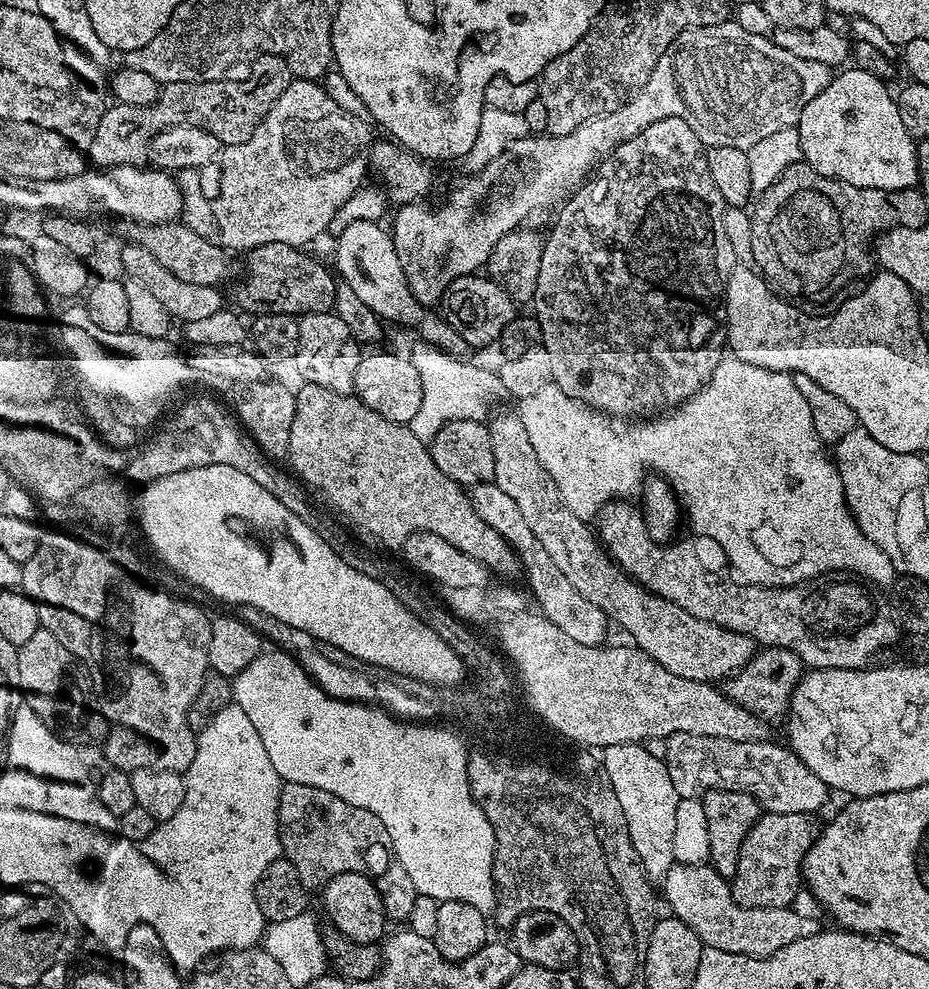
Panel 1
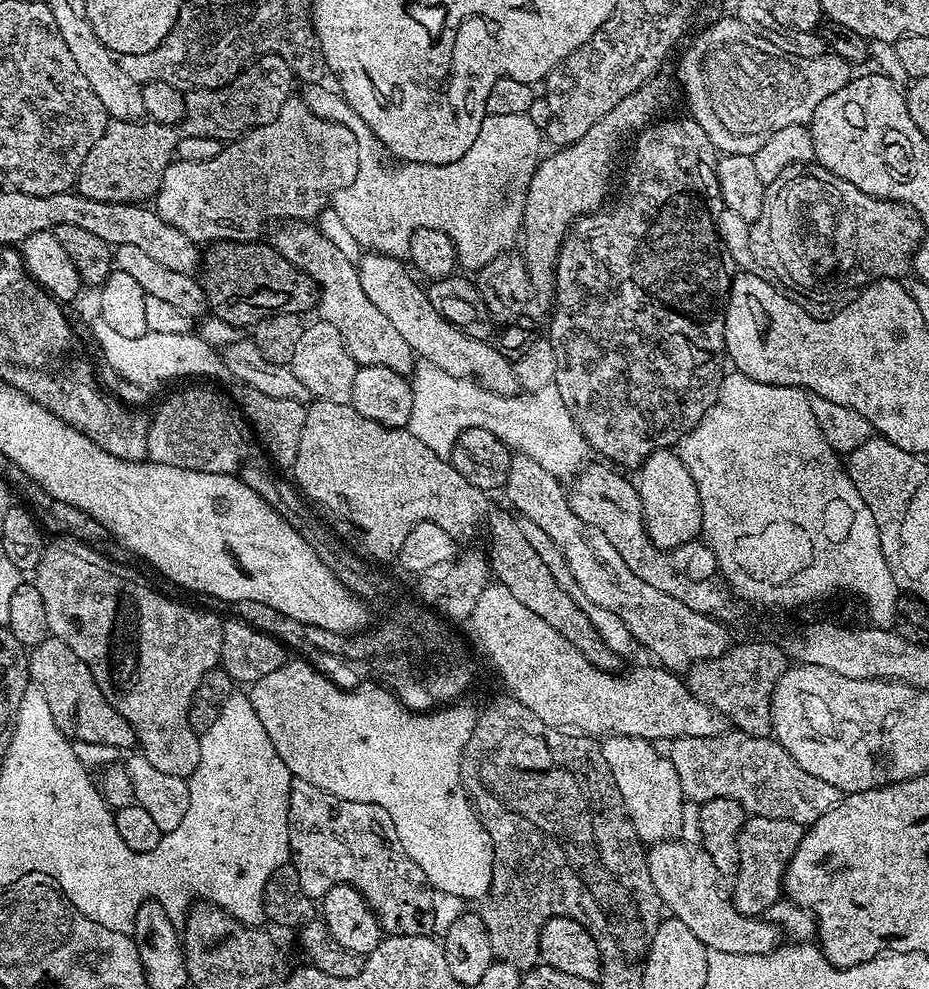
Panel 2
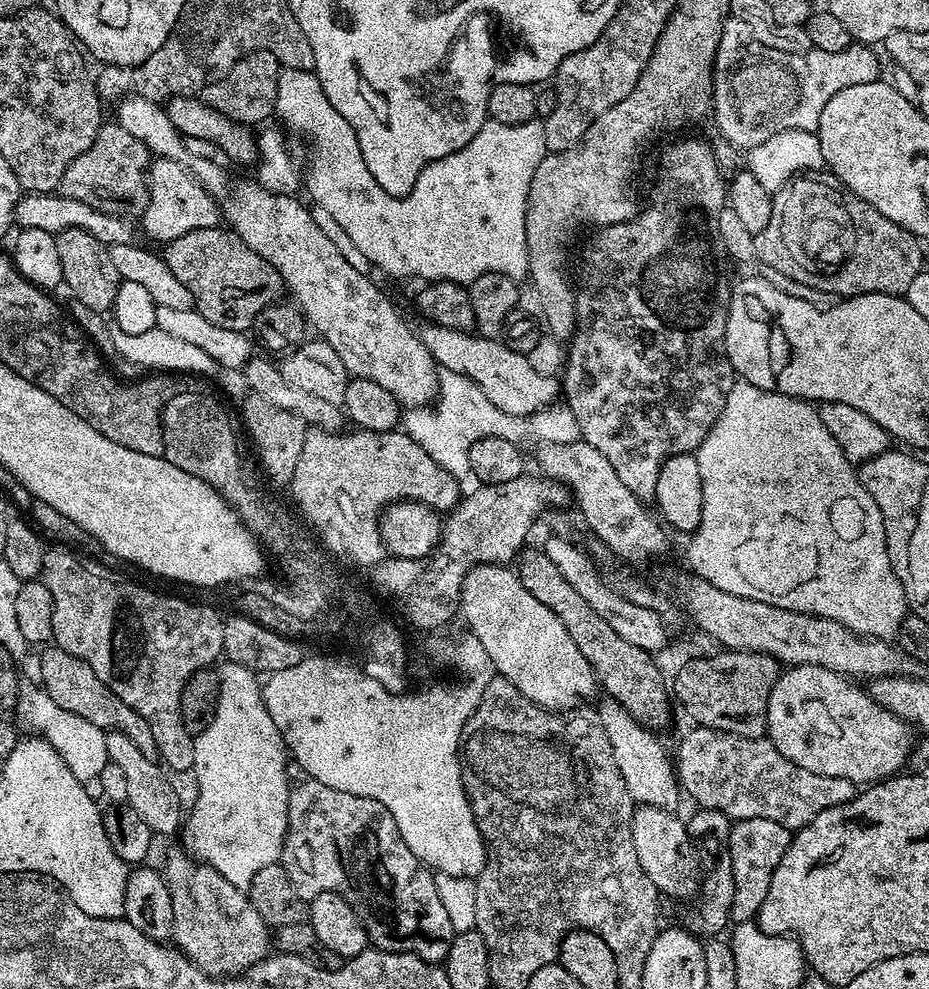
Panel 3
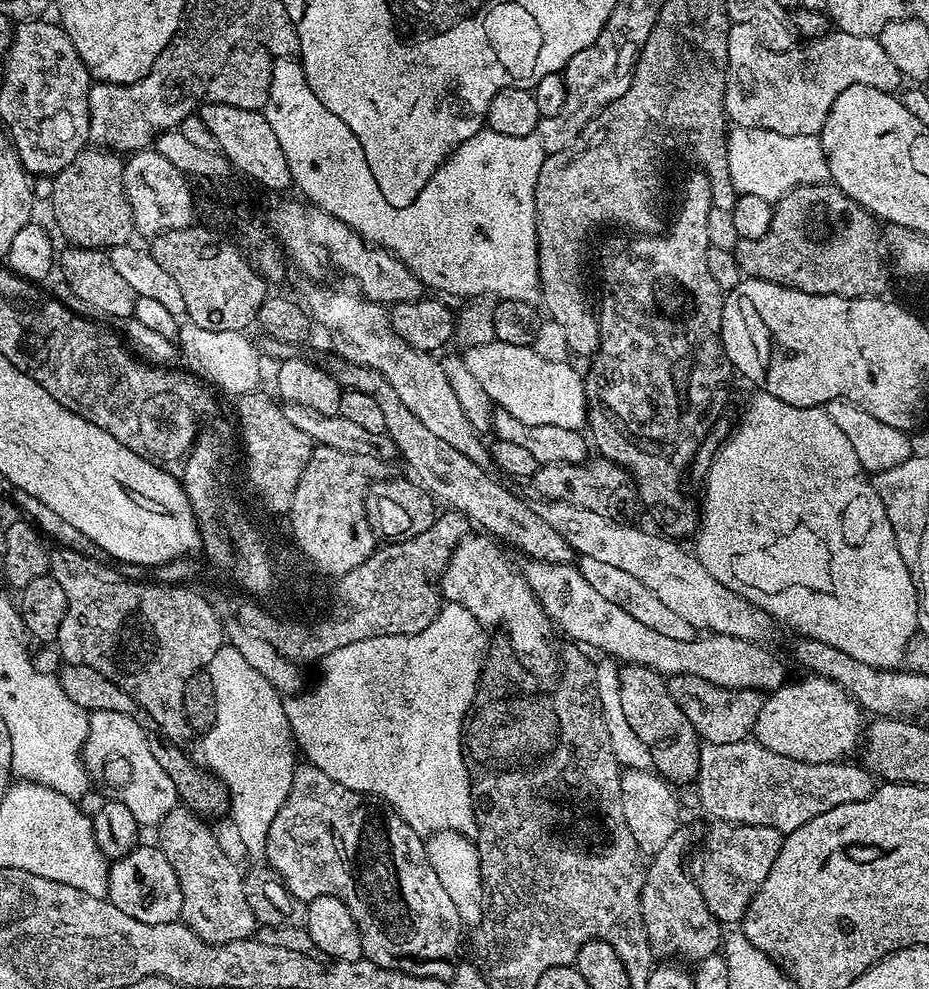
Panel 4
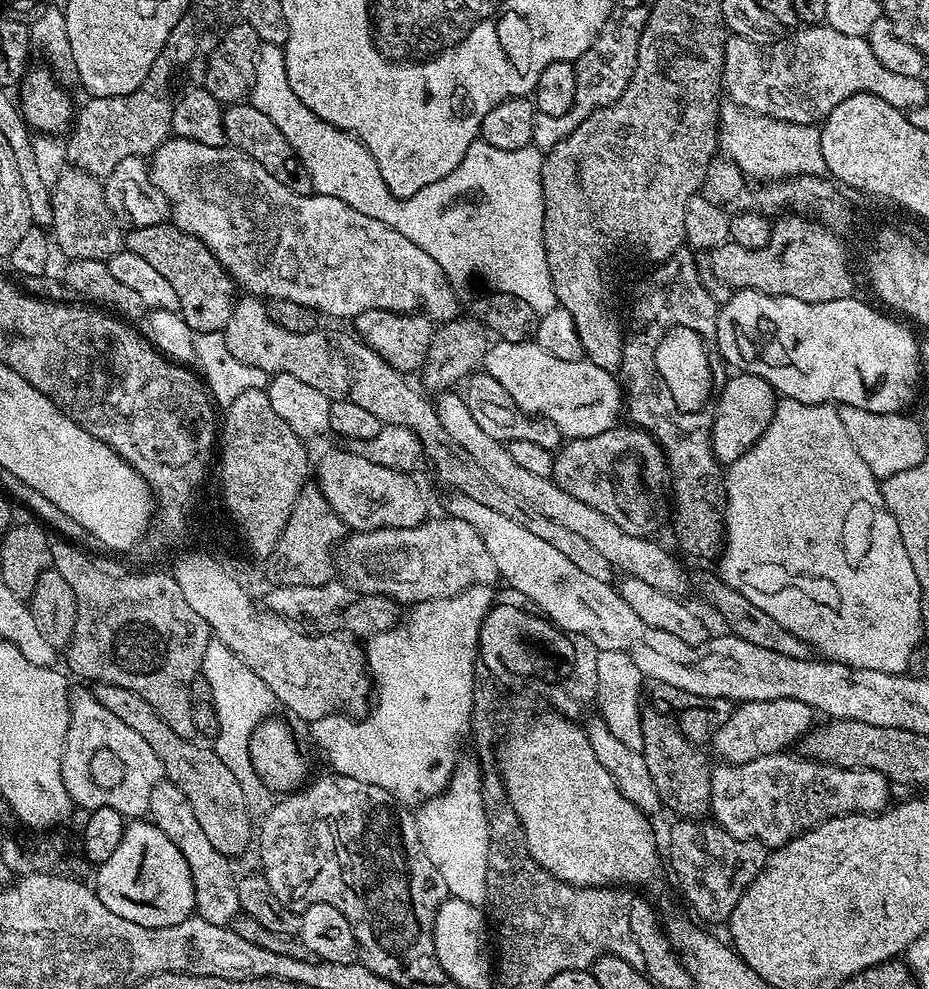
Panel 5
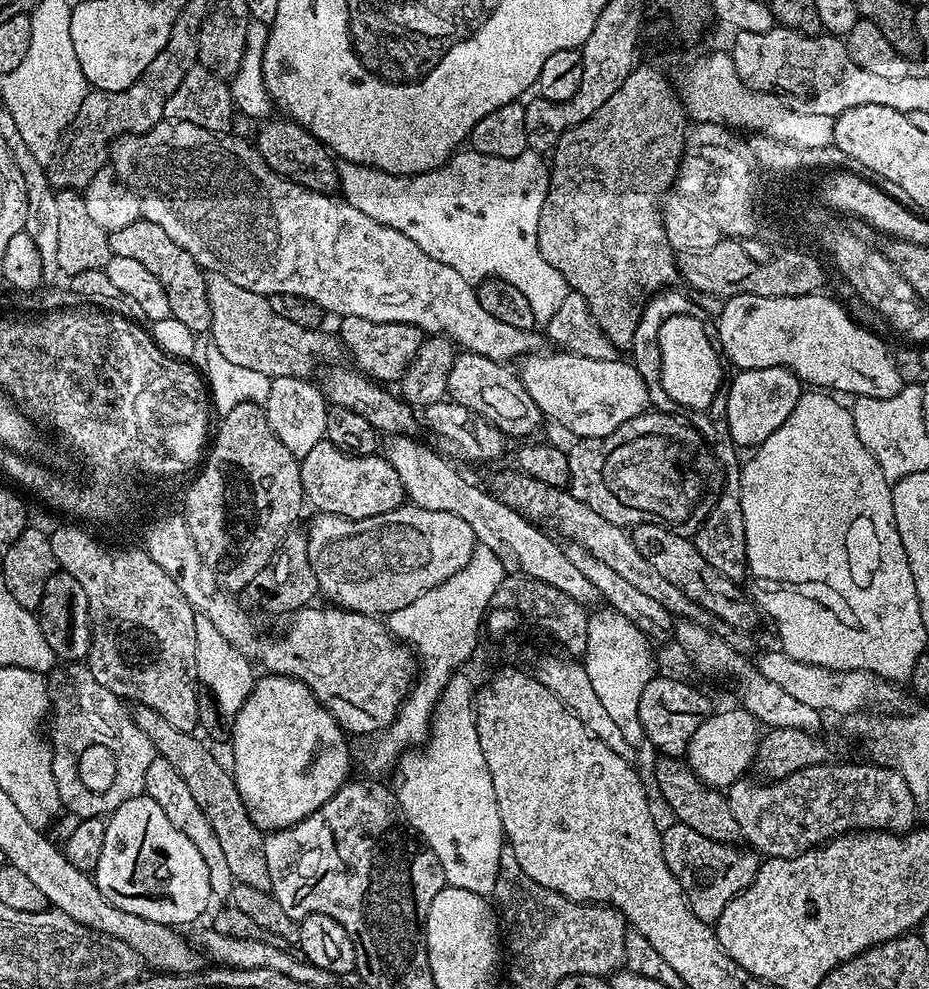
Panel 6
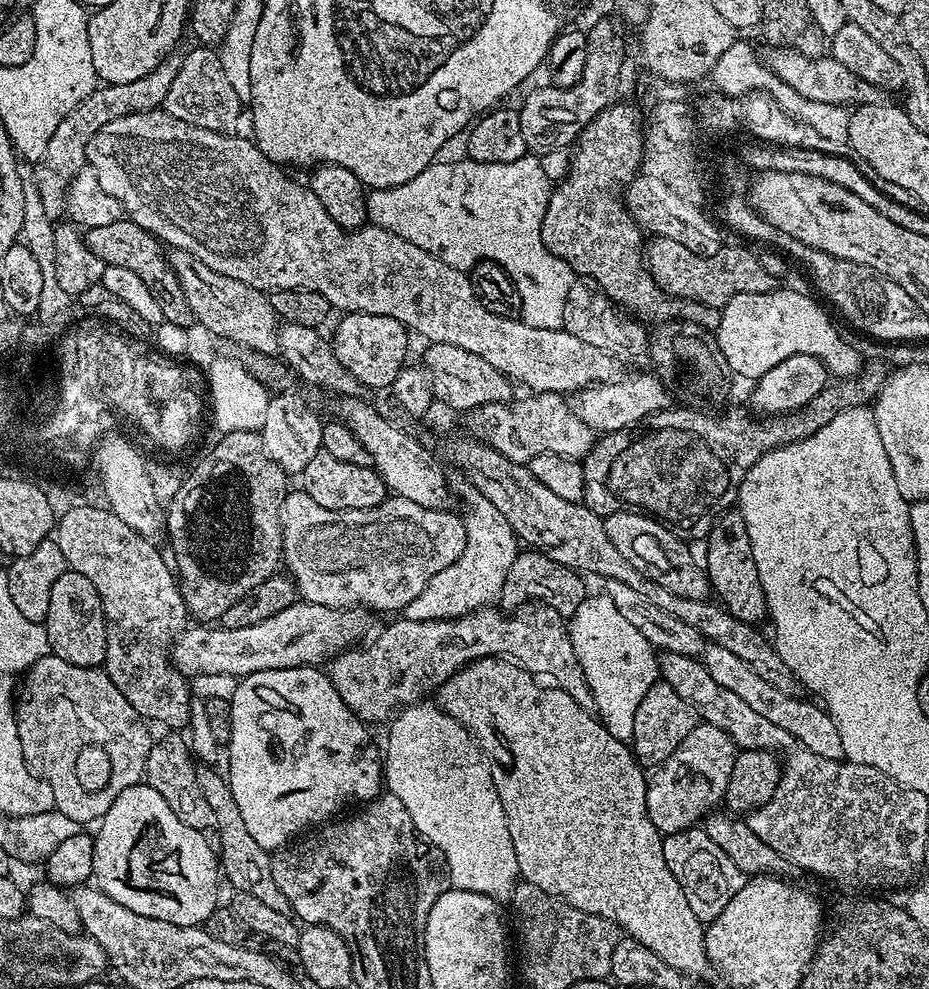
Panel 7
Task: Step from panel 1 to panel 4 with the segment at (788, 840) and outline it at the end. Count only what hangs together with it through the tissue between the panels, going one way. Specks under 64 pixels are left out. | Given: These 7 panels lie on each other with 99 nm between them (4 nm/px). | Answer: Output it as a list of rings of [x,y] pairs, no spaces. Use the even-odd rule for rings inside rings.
[[[712,820],[709,825],[708,829],[703,829],[702,839],[690,856],[692,880],[702,892],[702,898],[706,898],[710,914],[714,914],[721,925],[740,924],[754,894],[762,882],[766,882],[774,858],[778,858],[782,850],[785,833],[770,826],[728,824],[725,820]]]

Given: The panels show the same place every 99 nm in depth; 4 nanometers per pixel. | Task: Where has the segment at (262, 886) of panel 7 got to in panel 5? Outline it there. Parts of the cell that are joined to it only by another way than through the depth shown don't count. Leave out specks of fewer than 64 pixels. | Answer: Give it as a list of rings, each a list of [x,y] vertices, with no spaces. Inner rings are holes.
[[[96,684],[91,689],[91,694],[94,698],[98,698],[98,702],[102,702],[102,706],[106,706],[106,710],[110,710],[110,714],[122,718],[122,722],[126,722],[130,730],[142,734],[142,738],[150,742],[150,750],[158,754],[158,762],[162,762],[166,779],[174,786],[178,786],[182,794],[186,794],[186,802],[190,802],[190,807],[194,809],[194,818],[198,818],[198,826],[202,826],[202,834],[206,834],[208,841],[214,845],[214,850],[229,858],[242,855],[247,850],[248,843],[251,840],[253,843],[254,820],[252,824],[252,816],[248,813],[251,812],[250,805],[246,802],[246,794],[242,794],[242,786],[238,786],[238,778],[234,778],[234,774],[226,767],[226,762],[218,758],[216,751],[211,747],[203,748],[202,745],[196,744],[195,739],[187,740],[174,734],[174,730],[170,730],[170,726],[166,726],[164,719],[156,713],[154,706],[150,706],[146,698],[134,694],[134,690],[126,690],[126,686]]]

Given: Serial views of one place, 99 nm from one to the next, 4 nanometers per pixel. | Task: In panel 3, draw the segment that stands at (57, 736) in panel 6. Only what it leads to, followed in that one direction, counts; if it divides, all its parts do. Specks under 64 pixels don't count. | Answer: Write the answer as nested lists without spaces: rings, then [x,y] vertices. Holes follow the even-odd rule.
[[[108,732],[106,735],[106,750],[111,763],[117,764],[126,773],[126,794],[127,803],[132,805],[134,810],[146,822],[146,826],[152,828],[153,833],[164,836],[172,836],[181,831],[182,812],[180,816],[180,796],[176,788],[167,780],[165,769],[156,760],[146,758],[130,738],[121,732]]]

